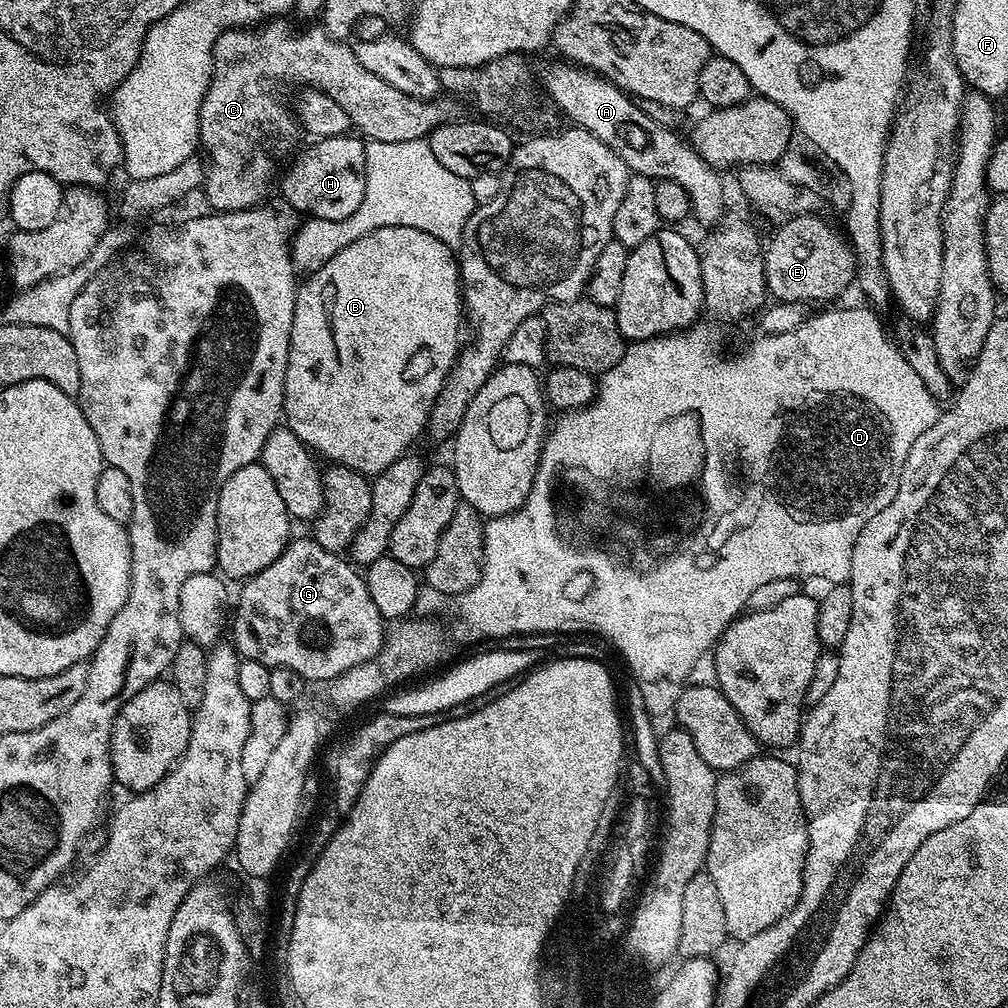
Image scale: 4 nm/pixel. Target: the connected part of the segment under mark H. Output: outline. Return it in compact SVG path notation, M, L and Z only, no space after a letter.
M356 134L326 136L312 142L279 177L283 203L317 220L341 220L349 216L362 202L364 193L364 146L365 141Z

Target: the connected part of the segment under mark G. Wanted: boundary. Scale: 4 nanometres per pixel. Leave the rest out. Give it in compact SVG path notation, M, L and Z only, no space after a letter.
M314 538L296 539L289 539L284 553L266 570L243 581L236 617L230 620L230 640L243 659L262 662L268 668L290 666L290 670L302 674L305 682L327 682L380 653L385 647L386 621L378 606L374 606L363 575L343 555L318 546Z

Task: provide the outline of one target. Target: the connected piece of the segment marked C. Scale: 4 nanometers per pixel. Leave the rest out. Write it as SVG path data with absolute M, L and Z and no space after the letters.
M273 18L255 30L229 30L217 38L212 48L212 81L206 90L206 98L202 98L199 142L206 157L202 194L208 199L212 212L237 212L257 207L263 201L260 199L268 192L267 185L272 179L272 183L277 179L280 160L287 161L293 155L292 147L302 137L302 129L289 105L287 108L279 104L268 93L268 83L275 76L297 80L300 86L311 86L327 94L334 102L338 102L338 106L342 106L342 110L346 110L352 119L352 128L368 140L406 142L425 139L425 101L407 96L402 90L382 82L378 74L370 74L370 70L358 62L355 51L351 47L347 48L345 41L328 37L323 26L304 26L301 32L295 32L286 21L284 18Z

